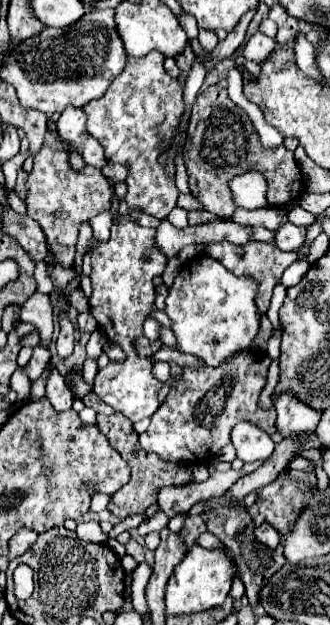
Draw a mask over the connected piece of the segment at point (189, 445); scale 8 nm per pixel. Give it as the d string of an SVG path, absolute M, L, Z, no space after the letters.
M243 350L243 354L235 354L223 366L183 368L181 376L171 384L165 402L151 416L149 428L139 434L141 448L155 452L167 462L203 464L229 444L229 434L239 422L253 422L267 434L275 434L275 410L259 406L269 364L271 358L267 354Z

